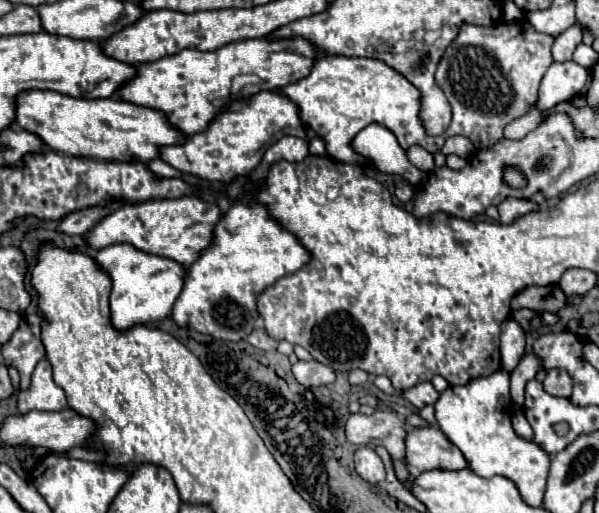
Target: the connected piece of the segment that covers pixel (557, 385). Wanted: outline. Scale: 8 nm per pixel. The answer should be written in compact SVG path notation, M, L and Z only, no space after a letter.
M550 368L546 370L546 378L544 378L544 390L552 396L564 396L564 398L570 398L572 394L572 386L574 386L574 380L570 378L570 374L566 370L560 370L560 368Z

